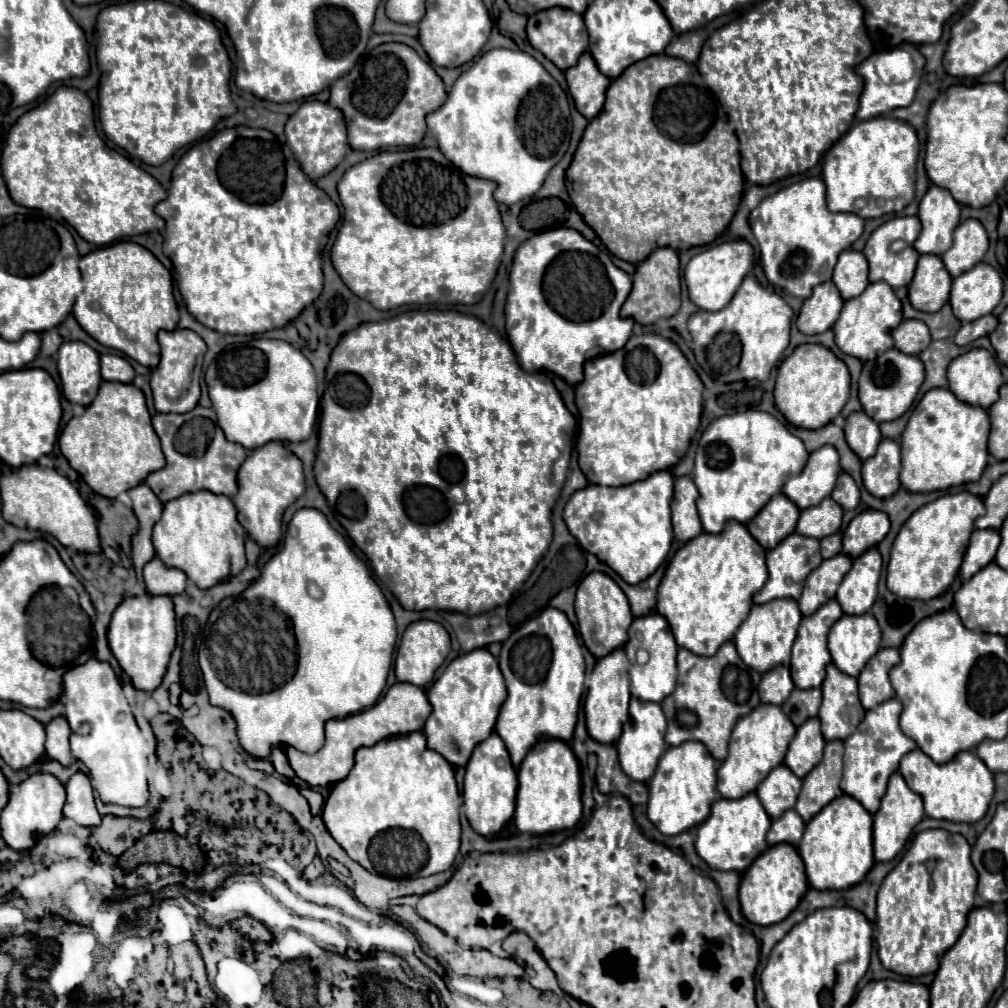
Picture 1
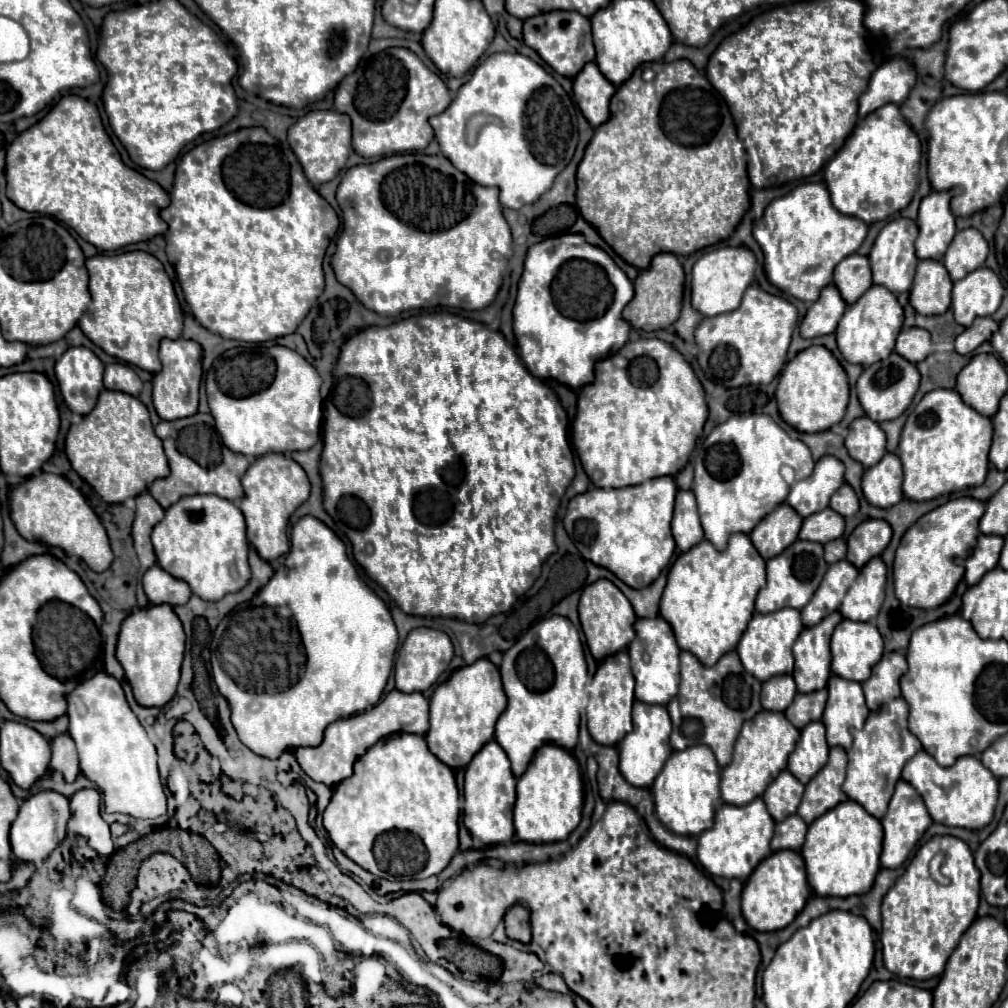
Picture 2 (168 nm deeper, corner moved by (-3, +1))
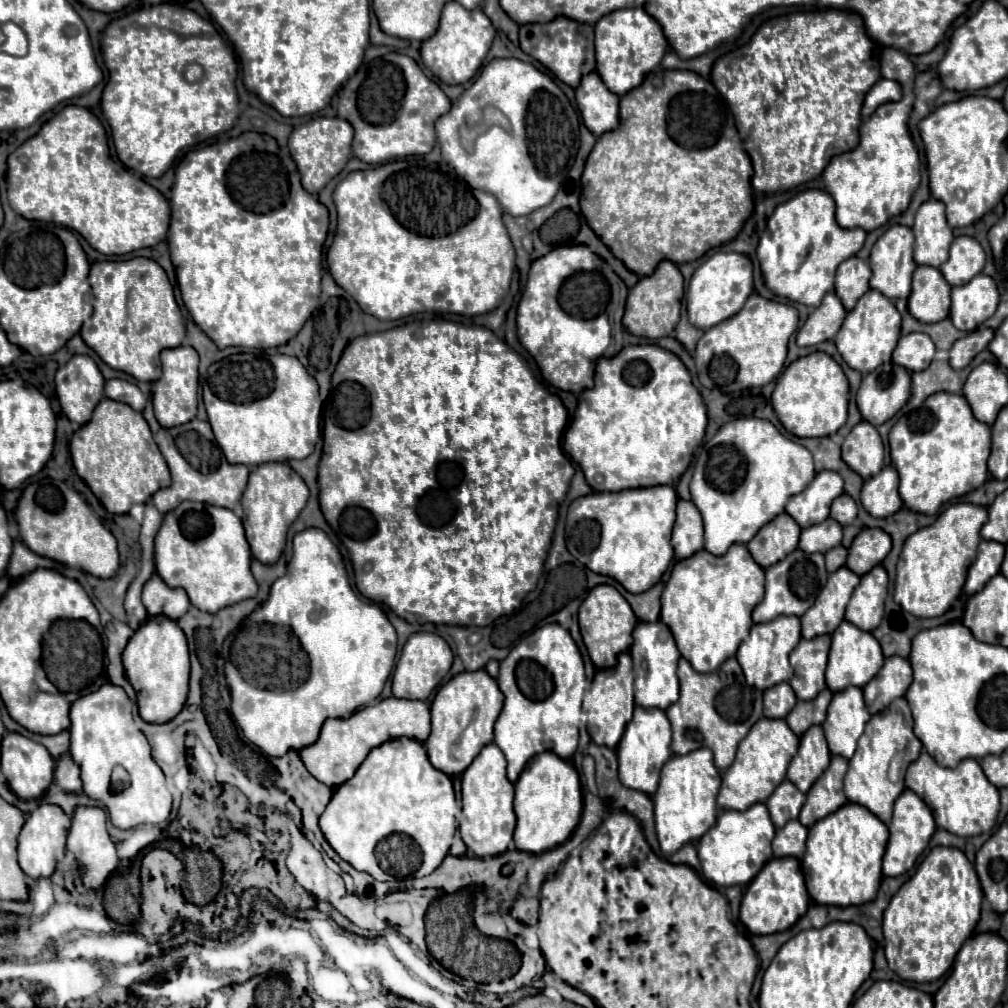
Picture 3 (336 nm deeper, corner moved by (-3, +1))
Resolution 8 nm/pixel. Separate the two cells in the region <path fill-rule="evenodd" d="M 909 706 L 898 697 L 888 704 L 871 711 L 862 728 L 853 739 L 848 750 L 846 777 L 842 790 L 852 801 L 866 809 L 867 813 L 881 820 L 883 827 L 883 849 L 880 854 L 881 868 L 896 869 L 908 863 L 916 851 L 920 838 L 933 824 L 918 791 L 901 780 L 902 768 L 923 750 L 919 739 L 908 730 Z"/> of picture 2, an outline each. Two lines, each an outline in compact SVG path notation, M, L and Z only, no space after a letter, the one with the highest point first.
M902 697L871 711L864 728L855 734L852 747L847 752L847 772L842 790L847 798L862 805L867 813L879 820L887 813L896 783L901 780L902 768L923 750L919 739L908 730L908 716L909 706Z
M898 780L881 824L883 827L883 849L880 854L881 868L896 869L908 863L919 845L920 838L926 834L927 829L933 824L933 819L930 817L918 791L910 783Z

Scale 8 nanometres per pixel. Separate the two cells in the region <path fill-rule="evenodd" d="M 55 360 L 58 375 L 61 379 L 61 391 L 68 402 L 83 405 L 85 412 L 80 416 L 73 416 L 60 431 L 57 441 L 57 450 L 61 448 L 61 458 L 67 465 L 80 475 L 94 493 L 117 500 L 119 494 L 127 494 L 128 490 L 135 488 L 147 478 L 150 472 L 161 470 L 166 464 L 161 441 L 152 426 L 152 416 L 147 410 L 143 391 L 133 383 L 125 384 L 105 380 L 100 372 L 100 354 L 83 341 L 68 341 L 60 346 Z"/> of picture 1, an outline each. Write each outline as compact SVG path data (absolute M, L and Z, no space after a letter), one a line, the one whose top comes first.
M68 341L60 346L55 360L61 391L68 402L89 406L103 381L100 354L83 341Z
M102 381L97 396L85 407L85 412L80 416L73 416L60 431L56 448L61 448L61 458L72 470L78 472L94 493L117 500L121 498L121 492L123 495L127 494L128 490L144 482L150 472L156 472L165 466L161 441L152 426L152 416L147 410L145 399L143 391L133 383Z

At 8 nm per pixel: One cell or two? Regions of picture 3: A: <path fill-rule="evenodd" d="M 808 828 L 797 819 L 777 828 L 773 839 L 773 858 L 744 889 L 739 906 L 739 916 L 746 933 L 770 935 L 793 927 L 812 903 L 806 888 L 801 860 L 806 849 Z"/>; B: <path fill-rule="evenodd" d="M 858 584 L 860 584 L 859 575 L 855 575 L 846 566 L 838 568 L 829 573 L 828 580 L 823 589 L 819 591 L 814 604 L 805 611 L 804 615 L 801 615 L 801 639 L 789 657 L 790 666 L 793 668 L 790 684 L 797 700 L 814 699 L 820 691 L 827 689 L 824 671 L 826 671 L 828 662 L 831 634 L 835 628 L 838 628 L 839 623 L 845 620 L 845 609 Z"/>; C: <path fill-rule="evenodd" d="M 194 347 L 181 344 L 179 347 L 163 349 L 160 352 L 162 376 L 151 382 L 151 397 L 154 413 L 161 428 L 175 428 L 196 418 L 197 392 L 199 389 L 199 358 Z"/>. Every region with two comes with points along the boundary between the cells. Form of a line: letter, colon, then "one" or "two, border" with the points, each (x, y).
A: two, border (773, 857), (795, 856), (800, 860)
B: two, border (830, 634), (825, 633), (811, 638), (801, 638)
C: one

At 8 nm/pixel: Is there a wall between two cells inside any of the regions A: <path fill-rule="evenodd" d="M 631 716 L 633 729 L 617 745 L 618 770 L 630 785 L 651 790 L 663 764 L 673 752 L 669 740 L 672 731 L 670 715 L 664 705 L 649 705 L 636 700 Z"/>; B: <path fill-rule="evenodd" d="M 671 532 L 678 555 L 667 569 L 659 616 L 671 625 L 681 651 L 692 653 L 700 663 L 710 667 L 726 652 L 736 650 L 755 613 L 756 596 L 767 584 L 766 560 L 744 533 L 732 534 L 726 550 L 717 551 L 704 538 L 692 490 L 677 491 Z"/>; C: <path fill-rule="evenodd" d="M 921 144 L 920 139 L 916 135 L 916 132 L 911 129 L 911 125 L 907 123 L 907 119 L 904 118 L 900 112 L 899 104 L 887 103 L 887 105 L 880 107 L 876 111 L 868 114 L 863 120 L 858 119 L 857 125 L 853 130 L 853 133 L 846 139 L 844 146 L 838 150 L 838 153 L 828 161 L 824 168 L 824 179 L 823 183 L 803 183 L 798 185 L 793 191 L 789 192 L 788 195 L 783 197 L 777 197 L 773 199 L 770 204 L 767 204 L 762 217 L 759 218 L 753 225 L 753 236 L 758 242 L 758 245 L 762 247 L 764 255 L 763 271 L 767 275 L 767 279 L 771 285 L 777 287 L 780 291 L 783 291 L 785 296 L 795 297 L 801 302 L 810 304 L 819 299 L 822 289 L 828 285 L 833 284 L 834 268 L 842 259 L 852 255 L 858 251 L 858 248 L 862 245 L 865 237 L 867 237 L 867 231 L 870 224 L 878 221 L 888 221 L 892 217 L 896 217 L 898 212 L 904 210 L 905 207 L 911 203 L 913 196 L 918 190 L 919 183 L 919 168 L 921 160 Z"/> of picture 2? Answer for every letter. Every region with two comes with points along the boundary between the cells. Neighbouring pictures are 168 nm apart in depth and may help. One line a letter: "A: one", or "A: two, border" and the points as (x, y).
A: one
B: two, border (705, 538), (687, 550), (678, 553)
C: two, border (823, 182), (829, 193), (831, 203), (838, 210), (844, 214), (859, 218), (868, 226)

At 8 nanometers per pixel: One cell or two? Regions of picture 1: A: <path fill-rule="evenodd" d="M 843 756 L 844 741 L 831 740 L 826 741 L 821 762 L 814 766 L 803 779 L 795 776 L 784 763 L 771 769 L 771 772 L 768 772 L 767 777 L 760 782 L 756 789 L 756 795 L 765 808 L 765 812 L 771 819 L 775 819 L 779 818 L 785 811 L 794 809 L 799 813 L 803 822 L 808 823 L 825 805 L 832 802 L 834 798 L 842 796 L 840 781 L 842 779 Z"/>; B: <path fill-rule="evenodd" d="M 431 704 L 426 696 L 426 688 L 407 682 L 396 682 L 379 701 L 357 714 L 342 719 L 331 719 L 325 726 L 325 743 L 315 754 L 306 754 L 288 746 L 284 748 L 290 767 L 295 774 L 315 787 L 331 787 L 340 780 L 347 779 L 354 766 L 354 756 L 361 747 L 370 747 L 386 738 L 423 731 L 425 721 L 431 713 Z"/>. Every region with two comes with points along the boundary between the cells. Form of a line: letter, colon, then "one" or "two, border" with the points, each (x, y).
A: two, border (802, 779), (797, 794), (794, 808)
B: one

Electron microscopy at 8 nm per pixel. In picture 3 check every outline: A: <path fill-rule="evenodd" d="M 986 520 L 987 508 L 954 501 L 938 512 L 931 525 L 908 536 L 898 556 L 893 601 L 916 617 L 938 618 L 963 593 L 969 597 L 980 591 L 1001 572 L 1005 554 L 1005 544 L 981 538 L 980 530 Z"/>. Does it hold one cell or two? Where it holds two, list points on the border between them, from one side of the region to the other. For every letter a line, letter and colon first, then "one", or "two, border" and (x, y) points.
A: two, border (982, 539), (978, 543), (973, 562), (966, 571), (962, 588), (963, 592)

